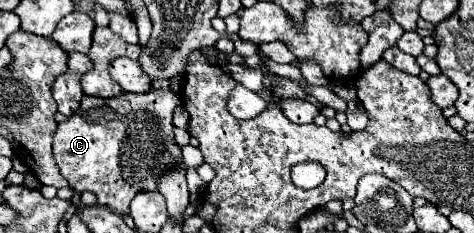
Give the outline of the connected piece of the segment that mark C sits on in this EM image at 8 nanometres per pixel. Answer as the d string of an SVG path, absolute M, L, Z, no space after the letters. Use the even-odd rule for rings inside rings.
M151 90L147 94L123 92L115 98L83 96L79 110L57 126L53 136L53 154L63 178L75 192L93 192L99 206L113 212L127 214L129 202L137 192L157 192L159 176L165 176L171 168L183 166L183 154L173 134L173 110L181 104L181 98L171 90Z

